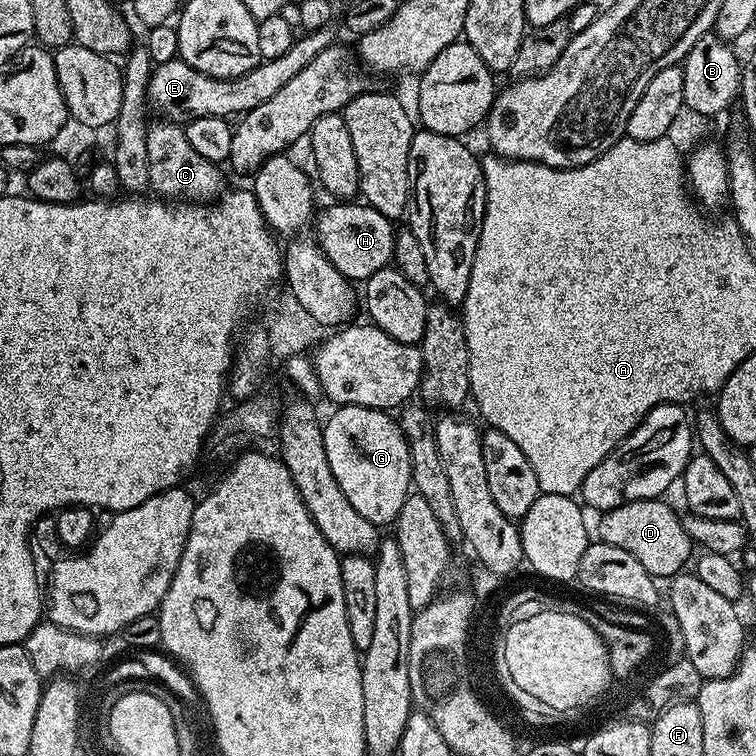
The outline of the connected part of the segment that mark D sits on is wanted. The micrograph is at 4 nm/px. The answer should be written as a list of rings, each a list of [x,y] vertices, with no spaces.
[[[664,498],[635,500],[634,502],[626,502],[614,510],[603,513],[599,517],[599,543],[618,546],[618,550],[626,550],[626,554],[630,554],[633,558],[638,558],[638,562],[642,562],[642,566],[646,566],[646,570],[653,578],[661,578],[660,576],[671,578],[681,575],[687,569],[684,567],[687,564],[689,567],[690,561],[693,559],[694,545],[690,537],[686,534],[681,513],[676,513],[666,501],[667,499]]]

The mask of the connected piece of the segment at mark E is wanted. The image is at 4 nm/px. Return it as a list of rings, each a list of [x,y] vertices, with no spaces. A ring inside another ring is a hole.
[[[331,27],[313,32],[304,32],[296,38],[290,48],[284,54],[270,58],[261,59],[254,70],[250,70],[241,76],[235,76],[227,80],[226,78],[214,78],[194,70],[179,58],[157,64],[153,67],[150,75],[147,91],[147,101],[161,112],[163,119],[168,122],[187,122],[194,118],[214,118],[223,116],[225,118],[240,118],[245,113],[254,110],[256,106],[267,102],[271,97],[286,85],[294,75],[301,73],[303,69],[314,58],[321,54],[322,50],[334,44]]]

